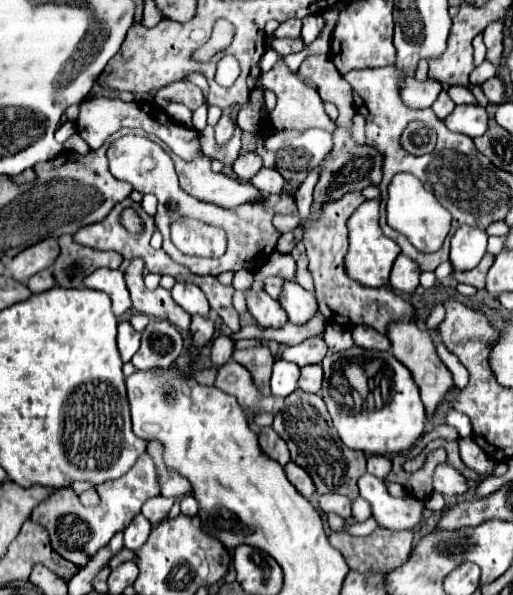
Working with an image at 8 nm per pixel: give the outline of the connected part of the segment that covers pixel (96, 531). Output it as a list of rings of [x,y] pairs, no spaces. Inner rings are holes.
[[[143,454],[139,462],[125,476],[101,484],[97,488],[97,494],[101,502],[93,508],[85,508],[79,502],[79,496],[71,488],[57,488],[49,498],[45,498],[39,506],[35,506],[35,510],[29,516],[33,522],[47,528],[53,548],[59,554],[63,554],[63,558],[79,566],[85,566],[99,548],[107,546],[107,542],[113,538],[115,532],[125,530],[131,524],[131,520],[141,512],[141,506],[149,498],[159,494],[157,474],[149,454]]]

